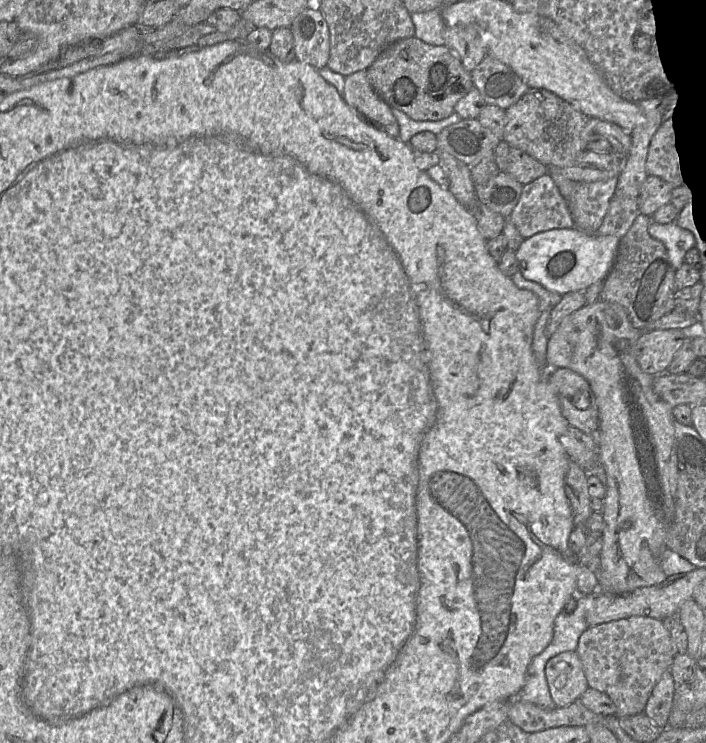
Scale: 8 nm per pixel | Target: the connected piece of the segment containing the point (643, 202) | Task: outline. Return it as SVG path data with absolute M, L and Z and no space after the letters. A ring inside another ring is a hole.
M648 175L641 185L639 213L651 216L662 206L670 204L673 187L657 176Z

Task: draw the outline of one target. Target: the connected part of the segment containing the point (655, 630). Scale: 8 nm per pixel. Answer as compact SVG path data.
M629 617L621 620L616 620L608 623L595 625L595 626L590 626L580 636L578 641L578 646L576 649L576 654L578 655L580 662L582 664L583 671L587 679L588 687L608 695L616 707L614 716L616 716L618 719L621 719L627 716L638 715L643 712L646 702L648 700L648 697L650 696L655 685L661 679L662 675L666 673L671 667L674 661L674 658L677 655L677 652L676 652L675 645L671 639L670 631L663 626L662 621L652 619L652 618L647 618L647 617Z

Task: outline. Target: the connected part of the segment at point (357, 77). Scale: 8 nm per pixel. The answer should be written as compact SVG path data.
M366 71L345 76L343 99L375 127L385 131L392 138L399 137L399 125L391 107L374 91Z

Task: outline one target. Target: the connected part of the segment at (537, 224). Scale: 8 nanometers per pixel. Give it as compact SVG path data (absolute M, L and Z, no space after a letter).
M548 174L523 185L509 220L524 239L548 230L575 227L567 200Z

